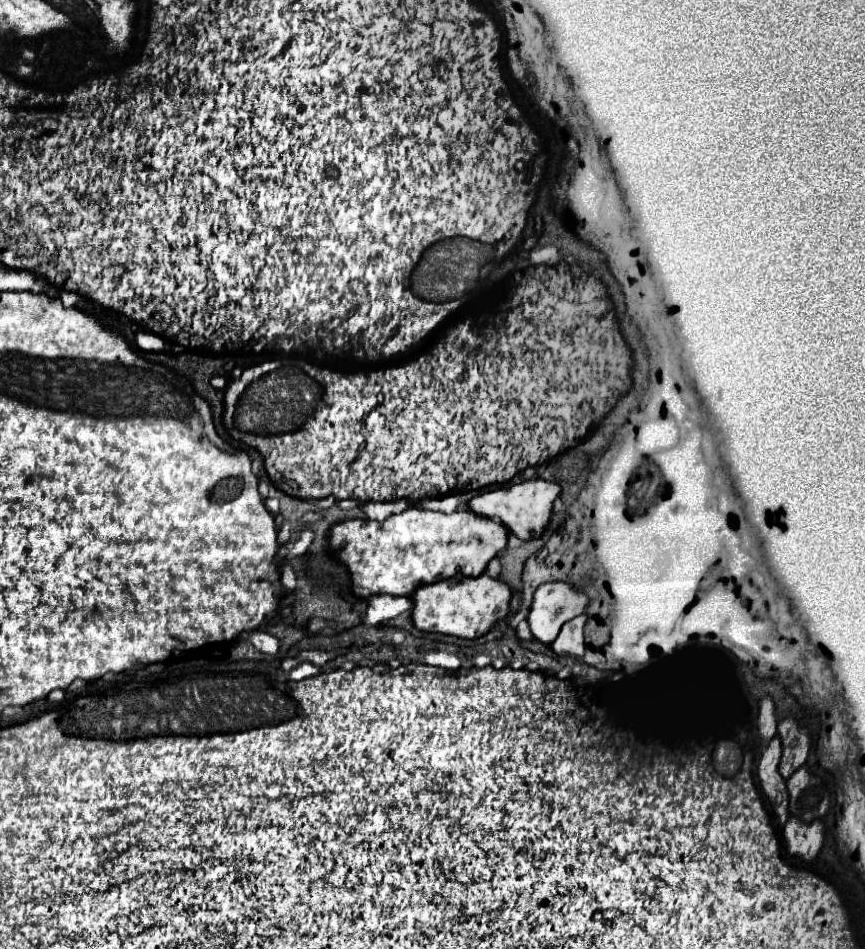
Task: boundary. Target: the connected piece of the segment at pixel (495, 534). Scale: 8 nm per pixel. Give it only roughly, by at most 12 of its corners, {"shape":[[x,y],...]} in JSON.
{"shape":[[408,507],[334,523],[352,593],[478,577],[500,523]]}

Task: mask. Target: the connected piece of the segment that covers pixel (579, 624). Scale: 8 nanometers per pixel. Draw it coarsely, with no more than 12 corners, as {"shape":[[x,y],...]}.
{"shape":[[586,615],[568,621],[552,651],[584,657]]}

